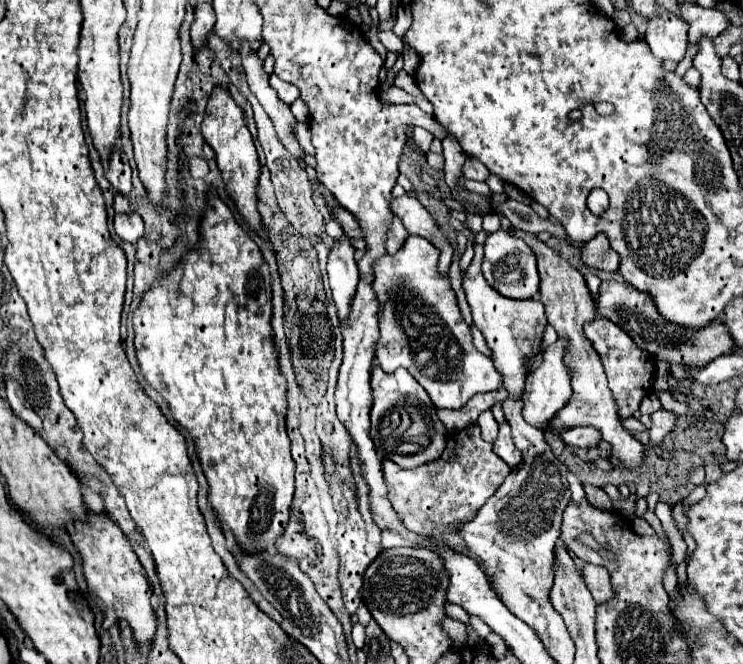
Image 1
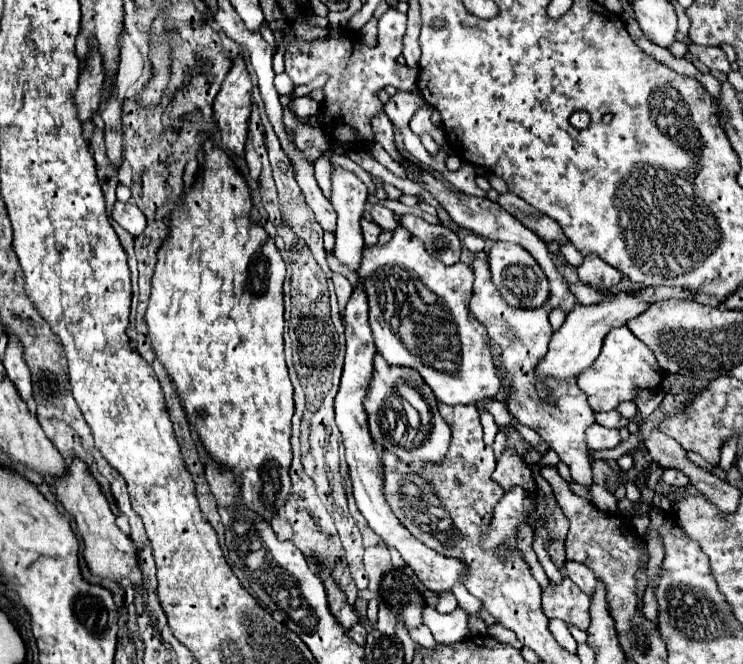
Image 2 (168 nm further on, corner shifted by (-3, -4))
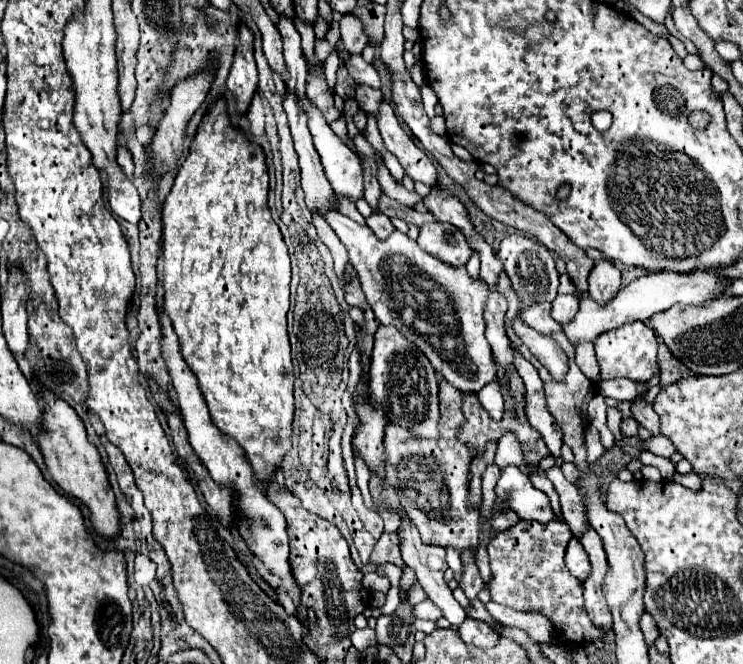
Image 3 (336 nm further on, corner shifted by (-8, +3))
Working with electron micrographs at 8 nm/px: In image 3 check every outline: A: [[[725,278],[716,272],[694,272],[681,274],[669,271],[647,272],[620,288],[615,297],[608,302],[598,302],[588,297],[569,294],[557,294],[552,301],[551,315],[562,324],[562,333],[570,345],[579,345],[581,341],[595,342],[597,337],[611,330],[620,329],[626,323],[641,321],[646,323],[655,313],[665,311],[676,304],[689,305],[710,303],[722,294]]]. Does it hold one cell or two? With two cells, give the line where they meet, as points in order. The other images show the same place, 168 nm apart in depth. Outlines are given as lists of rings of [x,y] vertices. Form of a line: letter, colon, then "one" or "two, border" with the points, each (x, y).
A: two, border (580, 296), (576, 312), (568, 321), (562, 324)

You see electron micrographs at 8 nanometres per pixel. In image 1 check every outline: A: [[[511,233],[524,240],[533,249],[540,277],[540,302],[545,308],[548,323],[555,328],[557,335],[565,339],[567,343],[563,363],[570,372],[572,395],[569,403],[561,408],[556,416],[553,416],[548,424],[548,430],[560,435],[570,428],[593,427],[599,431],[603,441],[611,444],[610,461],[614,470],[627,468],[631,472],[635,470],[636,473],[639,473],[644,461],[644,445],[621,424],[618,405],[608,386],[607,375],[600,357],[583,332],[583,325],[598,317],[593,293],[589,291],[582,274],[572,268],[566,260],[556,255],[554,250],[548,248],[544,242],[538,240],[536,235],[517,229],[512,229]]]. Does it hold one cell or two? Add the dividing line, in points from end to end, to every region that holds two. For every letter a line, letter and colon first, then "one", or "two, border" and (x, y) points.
A: one

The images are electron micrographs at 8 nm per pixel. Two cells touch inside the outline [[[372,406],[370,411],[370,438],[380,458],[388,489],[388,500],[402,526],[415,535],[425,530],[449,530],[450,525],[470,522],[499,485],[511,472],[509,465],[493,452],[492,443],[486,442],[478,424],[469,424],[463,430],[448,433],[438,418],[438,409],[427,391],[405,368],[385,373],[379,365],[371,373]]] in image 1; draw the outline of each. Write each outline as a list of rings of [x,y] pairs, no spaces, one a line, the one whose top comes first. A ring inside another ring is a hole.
[[[377,365],[370,384],[373,400],[369,435],[380,458],[393,460],[403,469],[417,468],[440,458],[449,433],[438,418],[438,409],[415,377],[405,368],[385,373]]]
[[[469,424],[463,430],[450,433],[446,441],[446,448],[440,458],[422,464],[417,468],[403,469],[393,460],[382,459],[383,476],[388,489],[388,500],[393,511],[402,522],[402,526],[415,535],[425,530],[449,530],[450,525],[470,522],[477,515],[487,500],[495,494],[499,485],[511,472],[509,465],[493,452],[492,443],[486,442],[478,424]]]

